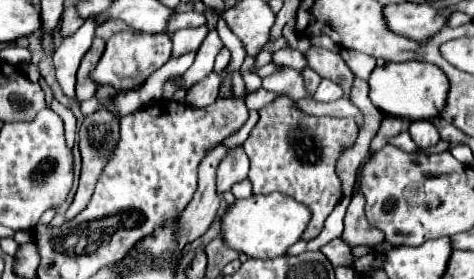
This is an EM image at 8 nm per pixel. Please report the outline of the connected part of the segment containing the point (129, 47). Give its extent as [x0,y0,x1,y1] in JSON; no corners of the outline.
[91,33,171,89]

